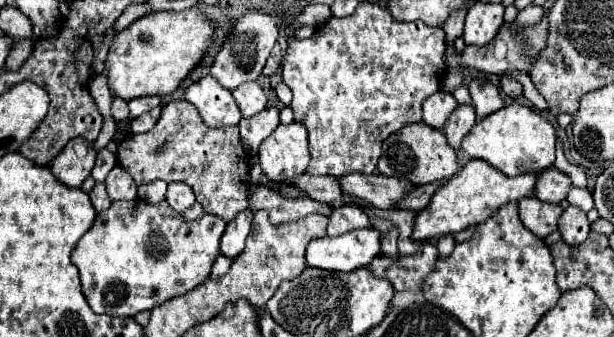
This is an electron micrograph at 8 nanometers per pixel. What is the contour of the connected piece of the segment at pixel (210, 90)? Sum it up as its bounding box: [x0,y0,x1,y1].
[184,75,240,127]

